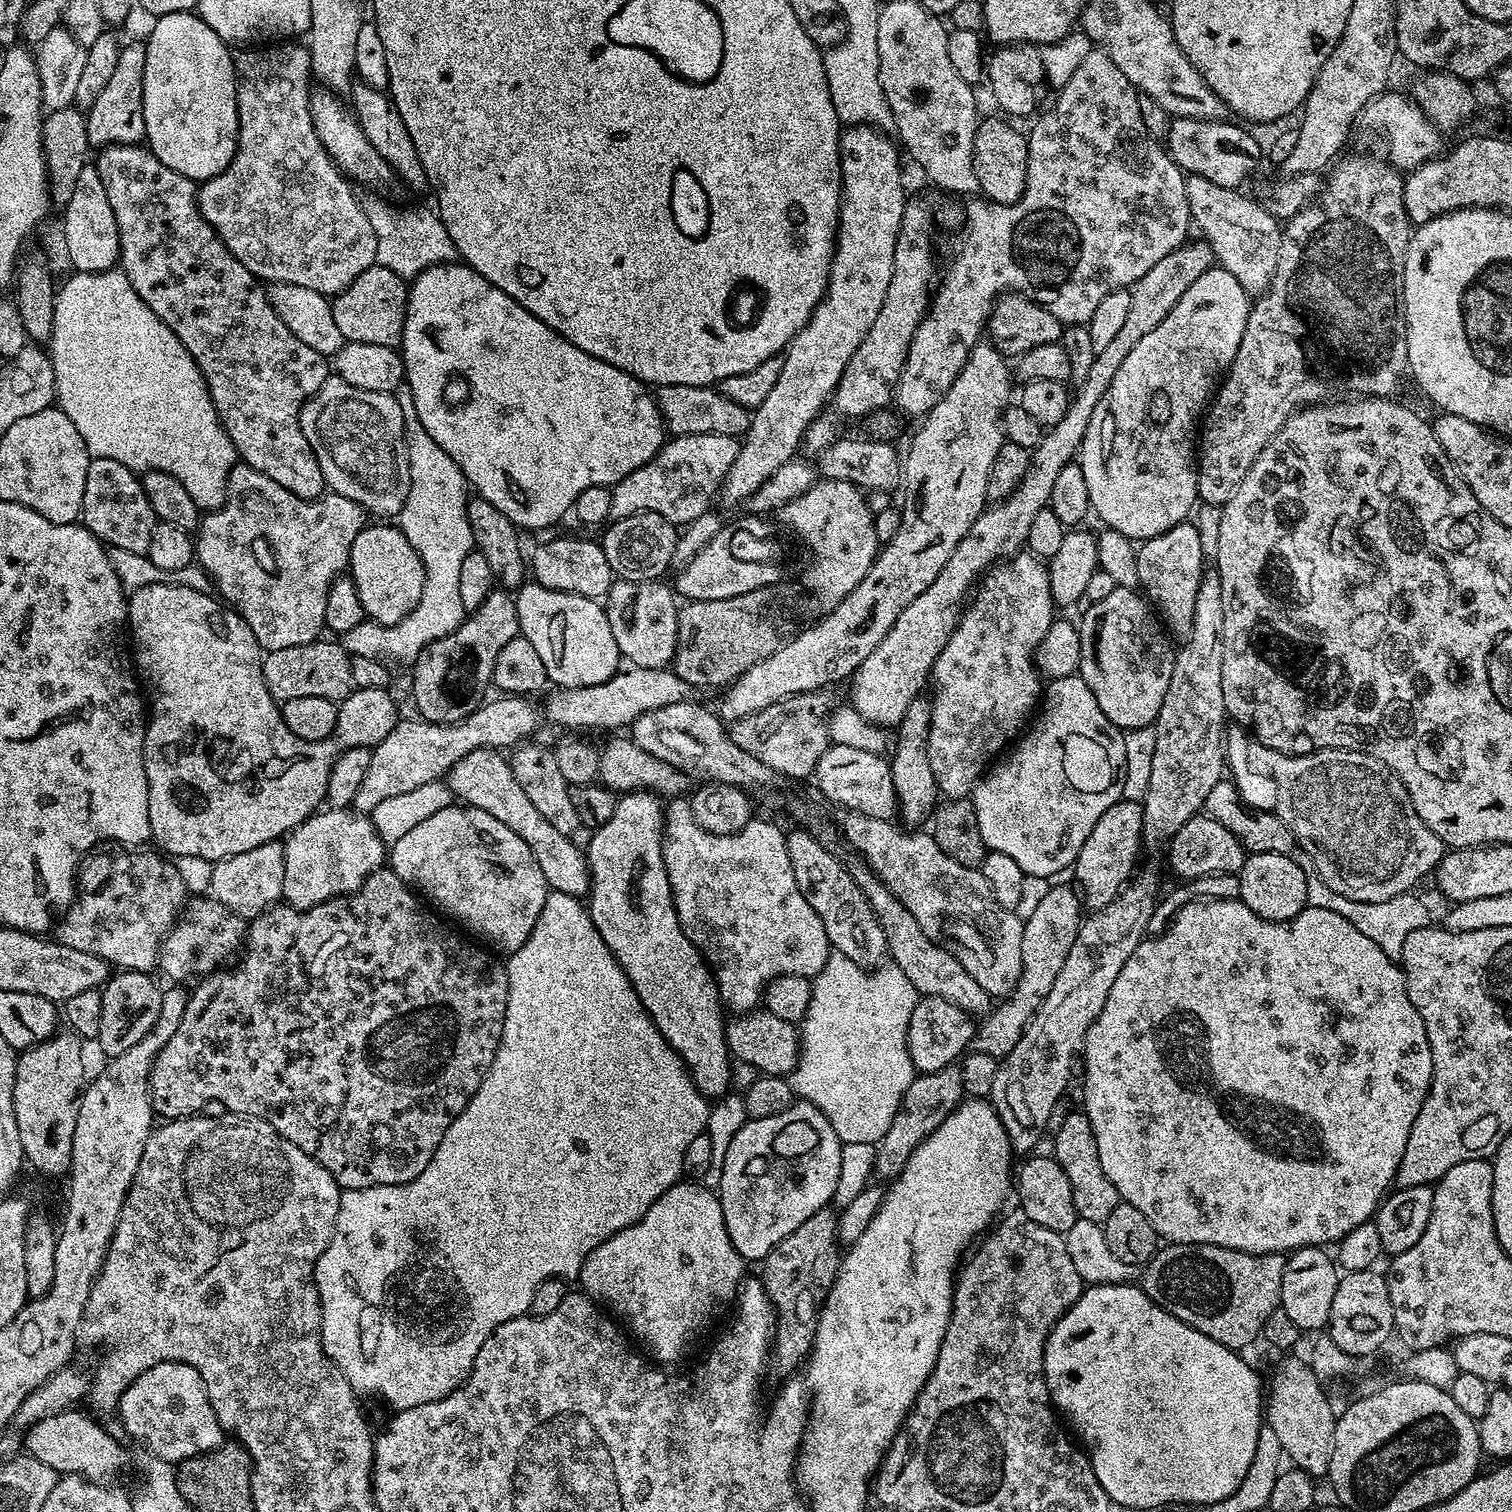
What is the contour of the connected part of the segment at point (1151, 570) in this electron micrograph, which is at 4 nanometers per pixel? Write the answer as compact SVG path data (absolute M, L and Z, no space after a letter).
M1190 523L1175 525L1164 533L1143 541L1136 554L1139 587L1146 593L1147 599L1162 613L1167 631L1173 637L1180 636L1179 638L1187 637L1192 629L1194 598L1198 598L1198 586L1206 566L1200 546L1200 532Z

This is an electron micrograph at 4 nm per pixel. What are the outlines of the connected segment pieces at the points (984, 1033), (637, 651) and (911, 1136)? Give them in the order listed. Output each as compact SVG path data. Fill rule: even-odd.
M1060 884L1057 888L1050 889L1033 906L1032 913L1026 916L1024 929L1022 930L1022 968L1018 974L1018 982L1012 988L1012 991L997 1003L1000 1005L996 1009L994 1009L995 1007L991 1009L991 1012L993 1011L992 1016L985 1018L984 1025L981 1028L979 1025L979 1051L988 1052L991 1056L997 1058L1003 1058L1008 1055L1010 1050L1014 1050L1014 1046L1018 1046L1018 1042L1022 1038L1026 1026L1034 1018L1038 1006L1042 1006L1046 994L1050 994L1050 990L1054 986L1054 978L1058 978L1058 970L1062 970L1066 958L1073 955L1074 949L1076 948L1076 935L1079 934L1082 923L1082 911L1080 912L1080 908L1082 909L1082 900L1078 895L1077 889L1075 887L1073 888L1067 888L1066 885Z
M660 578L617 579L608 591L606 611L610 630L614 630L614 642L618 642L621 657L629 665L641 664L646 668L659 668L662 664L660 651L663 648L675 649L678 630L676 621L678 596L669 585L668 588Z
M957 1063L948 1064L942 1071L917 1075L911 1086L907 1088L890 1130L880 1141L880 1151L875 1157L875 1175L888 1180L900 1172L913 1149L955 1110L964 1098L965 1092L964 1079Z

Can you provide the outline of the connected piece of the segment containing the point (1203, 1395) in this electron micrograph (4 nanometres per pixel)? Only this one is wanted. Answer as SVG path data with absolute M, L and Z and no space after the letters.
M1097 1284L1085 1287L1074 1306L1052 1328L1044 1347L1044 1381L1048 1387L1051 1403L1061 1413L1068 1415L1080 1435L1079 1443L1088 1453L1094 1474L1106 1490L1113 1505L1124 1508L1160 1508L1163 1504L1207 1504L1213 1506L1230 1498L1242 1486L1243 1480L1254 1462L1254 1452L1262 1427L1262 1384L1256 1372L1243 1360L1239 1351L1214 1342L1206 1334L1194 1330L1186 1322L1174 1318L1166 1310L1154 1304L1143 1288L1129 1284Z

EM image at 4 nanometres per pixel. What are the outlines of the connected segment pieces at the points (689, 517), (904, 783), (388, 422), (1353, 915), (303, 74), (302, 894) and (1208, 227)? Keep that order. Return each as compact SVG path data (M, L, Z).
M672 436L657 450L655 456L638 466L638 470L611 485L612 501L608 520L630 518L639 512L653 512L677 526L691 524L699 516L705 515L704 496L711 492L713 495L739 452L740 444L734 436Z
M927 699L912 700L906 714L900 719L895 729L896 745L893 743L890 748L888 769L892 775L898 816L901 816L908 824L916 824L912 826L920 826L923 820L925 823L938 803L936 779L934 770L930 770L930 758L928 757L928 722L931 717L932 712Z
M329 375L323 388L304 403L300 425L318 458L318 466L322 466L324 483L334 490L335 495L350 498L360 504L365 513L372 515L373 512L376 518L399 517L410 490L410 462L404 441L400 400L393 393L363 392L339 376Z
M1311 859L1300 860L1302 874L1306 874L1306 894L1308 895L1309 908L1321 908L1322 910L1334 910L1334 914L1342 914L1346 922L1354 922L1366 938L1377 944L1388 956L1396 958L1403 953L1406 938L1414 934L1414 930L1429 927L1428 908L1413 894L1401 894L1385 900L1355 900L1353 896L1338 894L1338 890L1330 890L1326 882L1318 874L1318 866Z
M276 42L271 46L253 48L256 48L253 52L244 52L241 56L237 55L234 60L236 65L236 105L240 123L240 132L236 135L236 153L226 166L226 170L222 170L214 178L205 180L199 185L196 205L200 208L202 218L206 218L206 222L210 222L210 226L222 237L230 254L234 254L234 258L238 258L238 262L242 262L242 266L246 266L246 270L250 270L261 281L306 286L306 290L314 290L324 296L334 298L339 292L346 290L346 286L350 286L350 282L354 282L354 278L358 278L358 274L362 274L362 270L366 270L371 264L376 263L374 230L371 229L361 201L356 201L356 196L352 193L353 185L349 183L344 173L332 163L331 156L322 146L316 133L316 127L312 121L310 87L308 88L308 80L313 79L313 74L311 54L307 47L300 42Z
M329 807L328 812L324 811L317 811L309 816L304 823L292 829L284 844L284 890L282 896L287 907L301 910L313 908L328 900L335 900L338 896L347 896L350 892L357 892L363 886L364 879L385 863L386 845L380 840L380 836L376 833L376 827L372 825L372 821L367 815L348 808Z
M1188 176L1185 184L1191 221L1212 248L1215 263L1234 274L1245 292L1267 292L1278 266L1281 223L1267 207L1242 196L1241 191L1215 186L1209 179L1201 176Z

